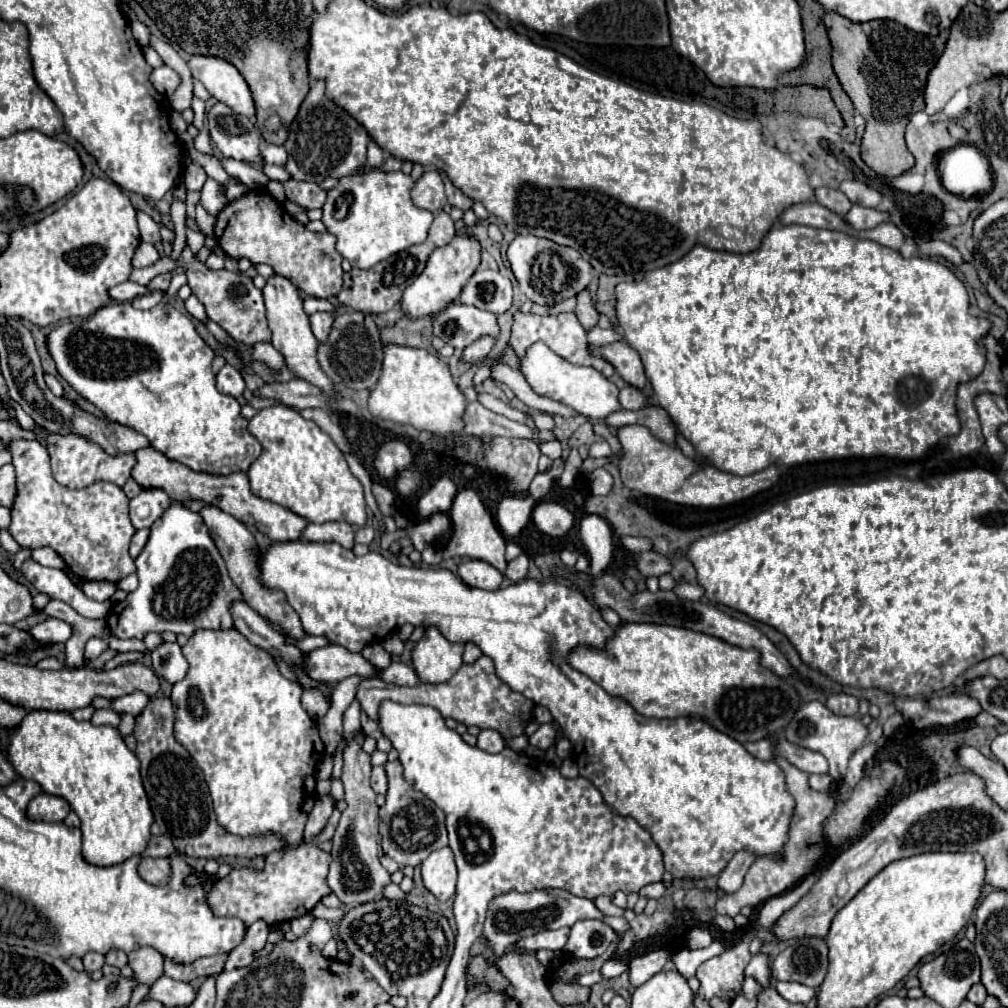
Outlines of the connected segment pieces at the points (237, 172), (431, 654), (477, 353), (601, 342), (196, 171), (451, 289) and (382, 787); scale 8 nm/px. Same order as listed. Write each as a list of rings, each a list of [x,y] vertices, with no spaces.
[[[224,159],[224,169],[240,179],[244,185],[248,185],[250,189],[256,189],[256,187],[266,187],[270,183],[270,179],[260,171],[258,165],[252,165],[252,163],[244,163],[244,161],[234,161],[234,159]]]
[[[428,627],[412,651],[412,665],[424,683],[446,683],[464,665],[462,653],[462,643],[450,643],[438,629]]]
[[[492,335],[480,337],[478,341],[474,341],[472,345],[468,345],[464,349],[464,361],[476,361],[476,363],[480,363],[492,351],[494,345],[496,345],[496,337],[492,337]]]
[[[594,327],[592,331],[588,331],[588,341],[590,341],[590,345],[596,345],[596,347],[604,347],[604,345],[610,345],[610,343],[616,343],[616,341],[622,341],[622,339],[624,337],[614,329]]]
[[[190,163],[184,171],[184,177],[186,177],[188,189],[202,189],[202,185],[206,181],[206,171],[198,163]]]
[[[458,233],[448,245],[436,247],[430,253],[424,271],[404,291],[404,297],[402,297],[404,313],[408,317],[432,317],[434,313],[438,313],[438,309],[442,309],[442,305],[454,301],[460,295],[462,287],[476,273],[476,269],[480,265],[480,257],[482,257],[480,241],[470,233]]]
[[[372,767],[372,777],[370,777],[370,785],[374,789],[374,793],[386,793],[386,771],[384,767]]]

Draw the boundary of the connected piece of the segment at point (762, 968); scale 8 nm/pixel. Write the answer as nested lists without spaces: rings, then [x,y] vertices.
[[[754,955],[752,961],[748,963],[748,967],[744,969],[745,977],[754,977],[758,983],[770,987],[770,969],[768,969],[768,957],[766,955]]]

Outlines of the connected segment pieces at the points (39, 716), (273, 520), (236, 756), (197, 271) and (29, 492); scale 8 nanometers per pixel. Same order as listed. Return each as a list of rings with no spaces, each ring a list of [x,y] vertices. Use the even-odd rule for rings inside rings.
[[[28,711],[26,717],[8,735],[8,761],[24,779],[36,781],[42,791],[64,797],[82,821],[82,855],[92,865],[116,865],[146,849],[150,825],[154,821],[146,791],[140,779],[140,761],[126,747],[116,727],[92,725],[92,721],[76,721],[68,711]]]
[[[152,447],[136,451],[136,459],[138,459],[138,463],[132,469],[132,477],[144,489],[150,489],[150,487],[164,489],[172,501],[200,499],[200,501],[206,501],[210,505],[216,505],[218,509],[222,509],[224,513],[236,517],[238,521],[256,525],[256,529],[262,531],[264,535],[268,535],[272,541],[296,541],[296,539],[302,539],[302,531],[306,529],[308,521],[304,517],[296,515],[294,511],[282,507],[282,505],[276,505],[272,501],[264,501],[264,499],[256,497],[250,491],[250,483],[248,483],[246,473],[230,473],[230,475],[196,473],[196,471],[188,469],[186,465],[164,457],[162,453],[158,453]]]
[[[196,629],[182,647],[182,653],[190,663],[190,669],[182,681],[174,683],[170,695],[176,711],[174,735],[186,745],[194,761],[198,761],[198,767],[204,771],[218,823],[234,835],[276,831],[282,837],[288,837],[286,847],[296,847],[302,841],[308,813],[316,801],[314,767],[324,755],[318,727],[300,703],[304,691],[302,685],[286,679],[276,661],[254,647],[236,629]]]
[[[184,249],[180,261],[184,261],[184,269],[188,273],[188,285],[190,285],[192,293],[200,299],[200,303],[206,307],[208,319],[218,323],[238,343],[244,343],[248,347],[258,343],[258,341],[270,343],[272,333],[270,333],[270,327],[268,327],[268,321],[266,321],[264,297],[262,297],[262,291],[258,287],[254,287],[250,277],[230,273],[226,269],[210,271],[206,265],[202,265],[194,259],[194,253],[190,249]]]
[[[14,441],[10,447],[16,467],[16,497],[12,505],[10,535],[22,547],[52,547],[80,579],[114,581],[136,571],[128,555],[130,539],[136,533],[128,517],[128,497],[114,483],[94,483],[86,489],[70,491],[54,481],[46,449],[38,441]]]

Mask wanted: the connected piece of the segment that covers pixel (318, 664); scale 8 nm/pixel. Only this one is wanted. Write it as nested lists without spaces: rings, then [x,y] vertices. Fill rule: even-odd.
[[[328,645],[322,649],[310,651],[306,659],[306,673],[316,681],[326,681],[334,685],[346,677],[380,677],[380,671],[362,657],[362,653],[348,651],[342,645]]]

